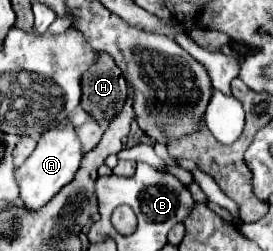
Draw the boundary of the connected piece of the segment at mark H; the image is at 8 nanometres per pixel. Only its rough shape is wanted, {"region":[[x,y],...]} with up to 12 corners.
{"region":[[107,53],[83,75],[81,107],[111,121],[127,81]]}

